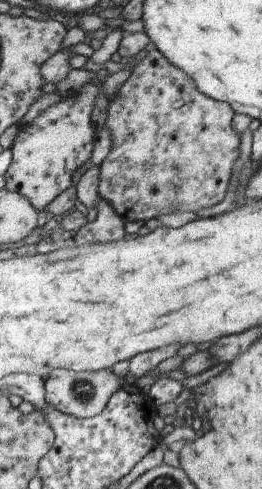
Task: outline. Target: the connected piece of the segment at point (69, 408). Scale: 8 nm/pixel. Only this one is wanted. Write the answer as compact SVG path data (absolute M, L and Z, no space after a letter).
M110 368L98 371L57 369L44 381L44 401L57 412L76 419L88 419L99 414L105 408L108 398L123 386L123 377L113 374Z

